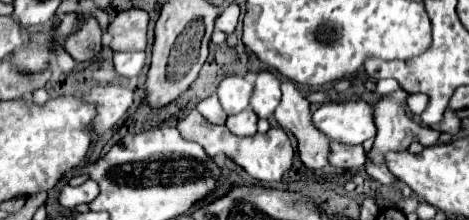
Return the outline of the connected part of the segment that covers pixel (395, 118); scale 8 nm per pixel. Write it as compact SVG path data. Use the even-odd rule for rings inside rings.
M397 88L395 92L383 96L375 104L375 124L377 124L377 138L369 156L373 162L383 164L383 154L389 150L407 150L409 144L417 138L423 146L437 144L439 132L431 130L429 126L415 124L405 114L407 92Z

